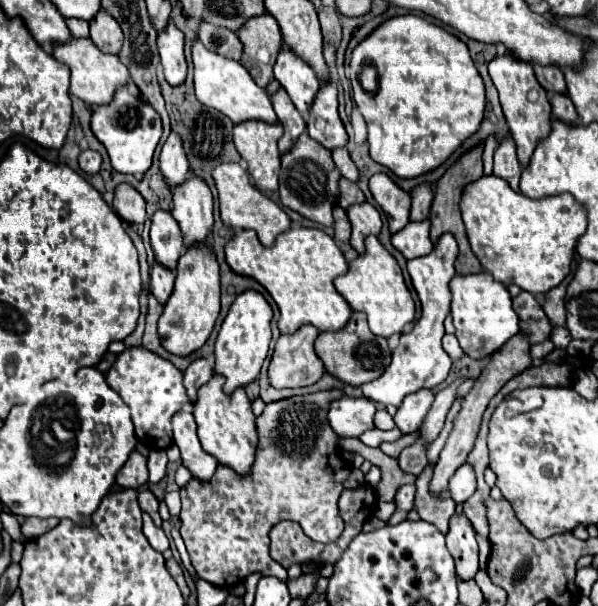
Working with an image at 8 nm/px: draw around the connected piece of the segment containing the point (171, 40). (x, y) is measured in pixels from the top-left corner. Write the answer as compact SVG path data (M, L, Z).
M169 22L167 30L157 36L157 48L165 70L165 80L171 86L181 86L187 78L187 62L183 54L183 32Z

